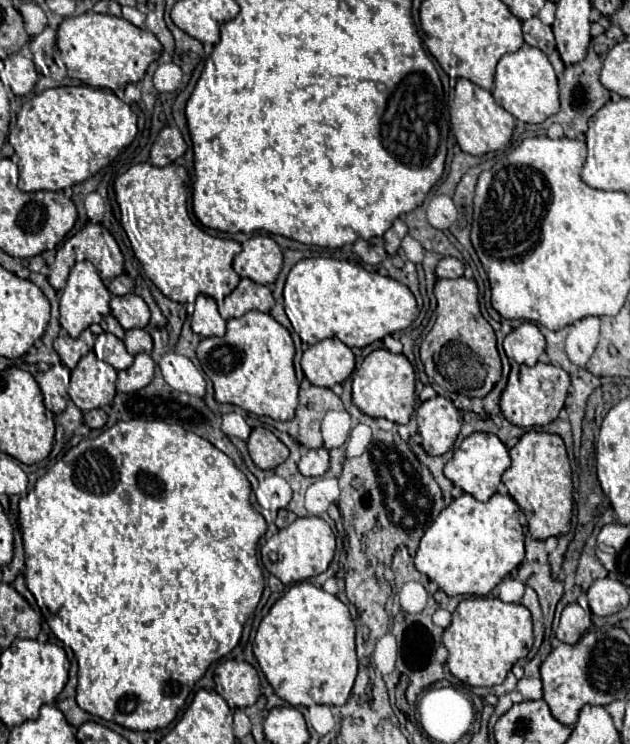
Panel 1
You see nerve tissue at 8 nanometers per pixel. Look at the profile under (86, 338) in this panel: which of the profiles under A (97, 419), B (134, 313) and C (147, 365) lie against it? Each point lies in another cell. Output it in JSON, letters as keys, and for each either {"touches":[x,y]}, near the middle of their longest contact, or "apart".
{"A":"apart","B":"apart","C":"apart"}

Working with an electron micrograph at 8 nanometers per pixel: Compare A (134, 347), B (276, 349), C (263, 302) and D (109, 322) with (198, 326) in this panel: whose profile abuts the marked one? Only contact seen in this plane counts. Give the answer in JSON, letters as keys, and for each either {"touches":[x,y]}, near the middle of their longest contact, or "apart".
{"A":"apart","B":{"touches":[217,336]},"C":{"touches":[220,313]},"D":"apart"}

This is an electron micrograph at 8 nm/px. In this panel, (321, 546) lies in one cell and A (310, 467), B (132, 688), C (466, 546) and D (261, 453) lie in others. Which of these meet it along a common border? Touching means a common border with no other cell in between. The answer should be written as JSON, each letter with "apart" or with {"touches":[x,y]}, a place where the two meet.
{"A":"apart","B":{"touches":[258,555]},"C":"apart","D":"apart"}

